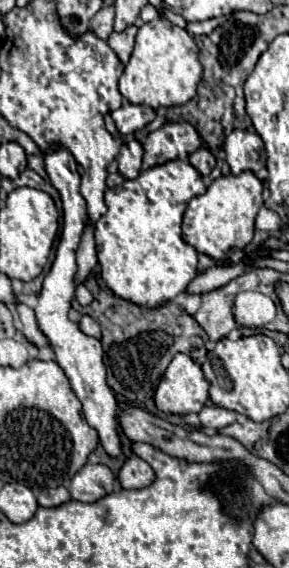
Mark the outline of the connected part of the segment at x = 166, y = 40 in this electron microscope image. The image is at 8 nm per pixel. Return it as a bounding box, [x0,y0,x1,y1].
[119,19,203,111]

